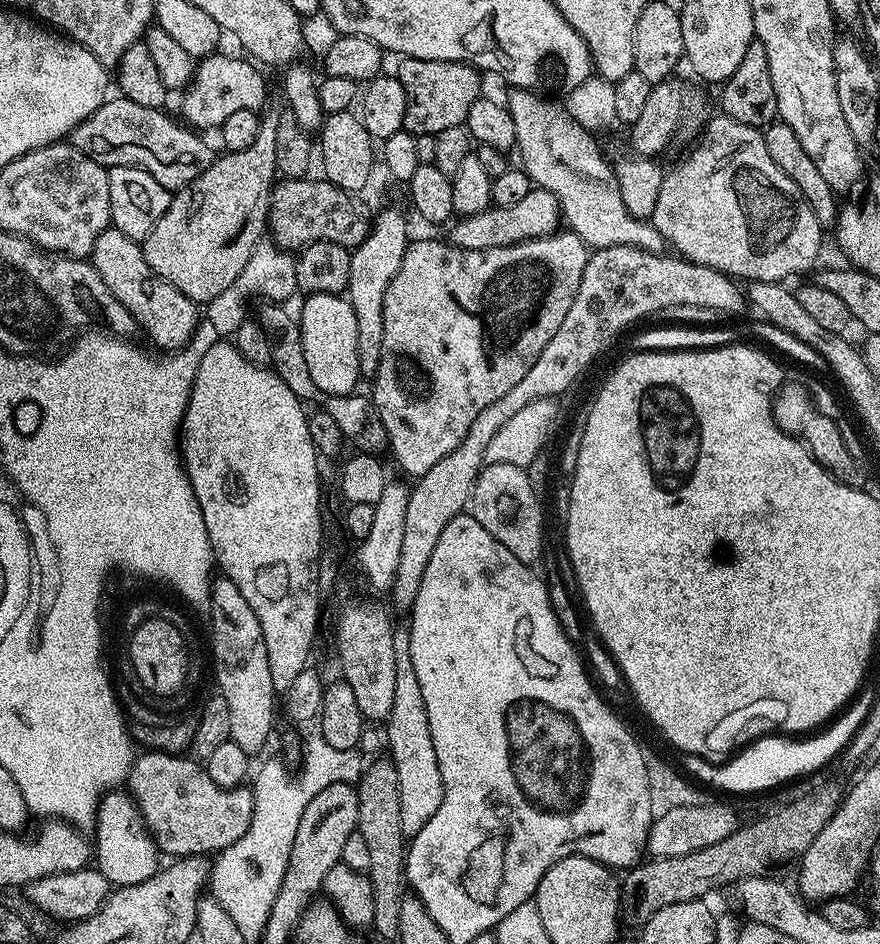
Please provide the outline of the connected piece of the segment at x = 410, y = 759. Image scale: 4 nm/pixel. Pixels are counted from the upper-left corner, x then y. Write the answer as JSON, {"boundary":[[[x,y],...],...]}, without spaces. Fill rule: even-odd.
{"boundary":[[[407,627],[394,631],[394,710],[386,721],[388,736],[392,739],[390,759],[398,770],[398,790],[402,810],[402,830],[411,838],[434,818],[434,810],[442,806],[444,787],[438,770],[438,754],[434,754],[434,738],[430,738],[430,718],[426,718],[426,702],[422,702],[422,689],[418,686],[418,674],[414,674],[414,662],[408,649],[410,632]]]}

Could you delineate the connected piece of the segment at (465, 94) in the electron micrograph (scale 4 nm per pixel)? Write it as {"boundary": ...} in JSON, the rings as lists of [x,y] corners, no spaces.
{"boundary":[[[404,58],[394,69],[396,79],[402,82],[406,92],[406,118],[403,131],[413,136],[435,134],[450,126],[461,126],[467,121],[470,106],[481,99],[481,73],[470,64],[445,60],[419,60]]]}

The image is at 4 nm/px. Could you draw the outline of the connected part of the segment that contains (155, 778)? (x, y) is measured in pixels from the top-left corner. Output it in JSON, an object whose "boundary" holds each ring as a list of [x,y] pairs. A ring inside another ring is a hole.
{"boundary":[[[145,751],[143,755],[133,759],[126,788],[143,814],[157,849],[165,857],[207,857],[208,852],[218,854],[250,830],[250,818],[254,818],[251,787],[218,786],[203,763],[184,754]]]}

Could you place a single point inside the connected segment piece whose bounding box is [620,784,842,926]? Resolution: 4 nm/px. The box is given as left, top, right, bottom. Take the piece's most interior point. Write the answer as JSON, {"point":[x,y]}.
{"point":[764,848]}

